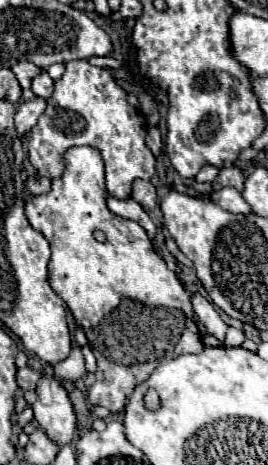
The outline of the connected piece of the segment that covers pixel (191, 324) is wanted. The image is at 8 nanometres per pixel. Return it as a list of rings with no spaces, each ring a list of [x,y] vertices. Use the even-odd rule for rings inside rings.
[[[89,145],[69,147],[65,151],[63,175],[51,181],[51,189],[47,193],[25,199],[25,215],[31,227],[41,231],[51,245],[51,289],[67,303],[75,323],[85,331],[89,345],[95,349],[93,355],[97,359],[97,381],[87,391],[91,405],[101,405],[111,413],[119,413],[125,409],[133,389],[147,381],[161,363],[167,363],[183,353],[203,351],[189,293],[183,289],[177,275],[153,249],[153,241],[139,223],[123,219],[107,209],[105,167],[99,149]],[[97,233],[103,233],[105,241],[97,241]]]

